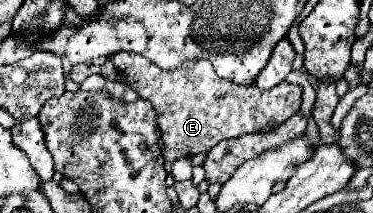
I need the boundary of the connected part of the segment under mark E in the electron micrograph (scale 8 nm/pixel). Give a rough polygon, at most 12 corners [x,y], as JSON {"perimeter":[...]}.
{"perimeter":[[135,52],[69,78],[123,82],[157,110],[171,160],[281,126],[301,86],[261,90],[207,60],[163,70]]}

